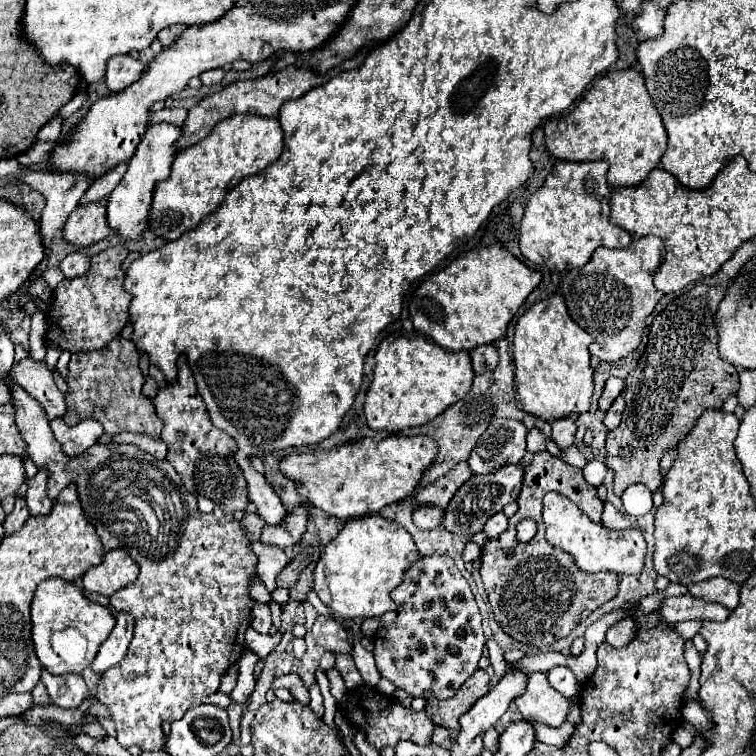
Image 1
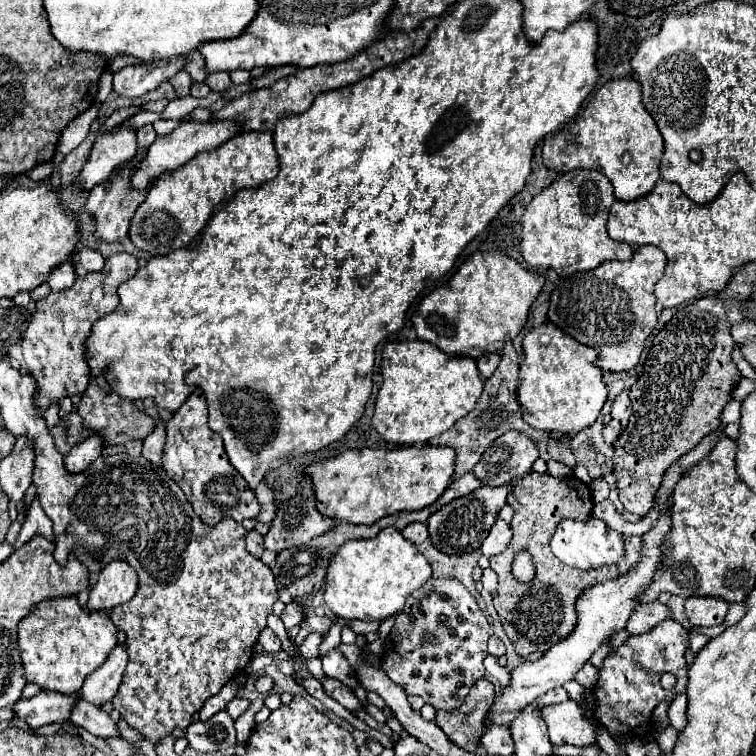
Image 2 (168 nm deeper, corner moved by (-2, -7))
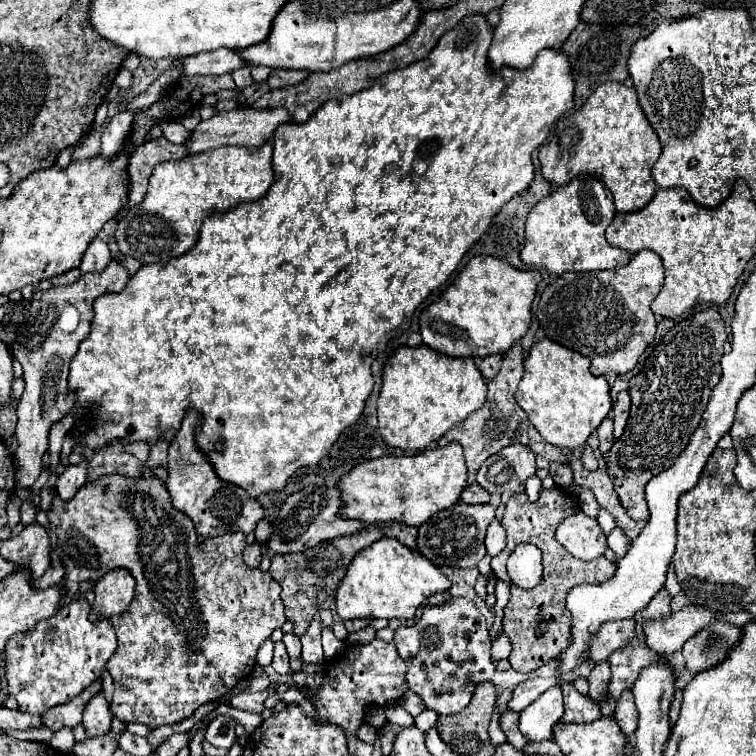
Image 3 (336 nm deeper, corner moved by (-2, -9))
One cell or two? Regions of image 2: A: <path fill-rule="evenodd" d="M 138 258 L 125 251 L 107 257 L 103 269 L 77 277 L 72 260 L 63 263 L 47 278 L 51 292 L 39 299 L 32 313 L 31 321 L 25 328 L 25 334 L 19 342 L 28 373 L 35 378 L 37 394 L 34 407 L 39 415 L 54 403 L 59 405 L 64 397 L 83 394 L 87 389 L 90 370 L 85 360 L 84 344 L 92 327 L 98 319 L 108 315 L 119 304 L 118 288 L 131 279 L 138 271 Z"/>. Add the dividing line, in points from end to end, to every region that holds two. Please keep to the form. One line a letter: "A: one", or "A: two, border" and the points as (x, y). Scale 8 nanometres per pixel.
A: two, border (77, 277), (71, 286), (60, 290), (52, 290)

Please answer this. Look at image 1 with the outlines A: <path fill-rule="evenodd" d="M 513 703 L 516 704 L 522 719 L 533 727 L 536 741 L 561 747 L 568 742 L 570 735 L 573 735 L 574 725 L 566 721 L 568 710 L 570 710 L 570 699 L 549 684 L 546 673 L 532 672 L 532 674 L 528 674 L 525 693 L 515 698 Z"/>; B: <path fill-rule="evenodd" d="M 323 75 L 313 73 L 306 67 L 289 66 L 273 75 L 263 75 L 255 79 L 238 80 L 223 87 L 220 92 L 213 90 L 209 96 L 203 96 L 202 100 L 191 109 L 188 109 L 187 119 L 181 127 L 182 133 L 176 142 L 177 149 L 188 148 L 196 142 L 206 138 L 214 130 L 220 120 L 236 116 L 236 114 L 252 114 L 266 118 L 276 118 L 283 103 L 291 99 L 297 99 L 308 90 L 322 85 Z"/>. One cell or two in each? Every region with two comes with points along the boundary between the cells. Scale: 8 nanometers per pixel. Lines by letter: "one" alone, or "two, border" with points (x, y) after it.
A: two, border (565, 720), (558, 726), (537, 721), (530, 723)
B: one

